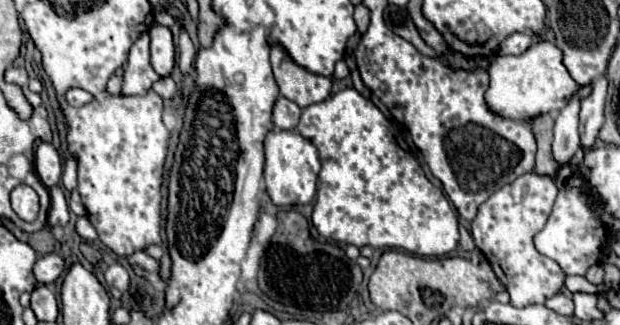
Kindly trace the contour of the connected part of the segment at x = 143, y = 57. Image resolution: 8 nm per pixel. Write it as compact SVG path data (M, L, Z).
M141 33L129 51L129 59L123 69L121 95L145 95L157 79L159 75L153 73L153 67L149 65L149 35Z

